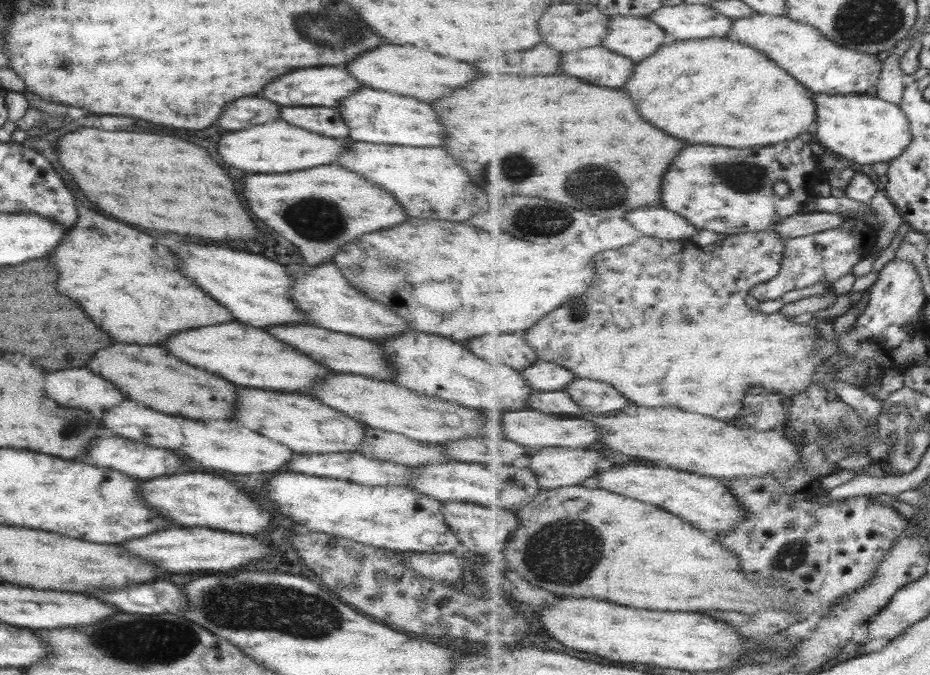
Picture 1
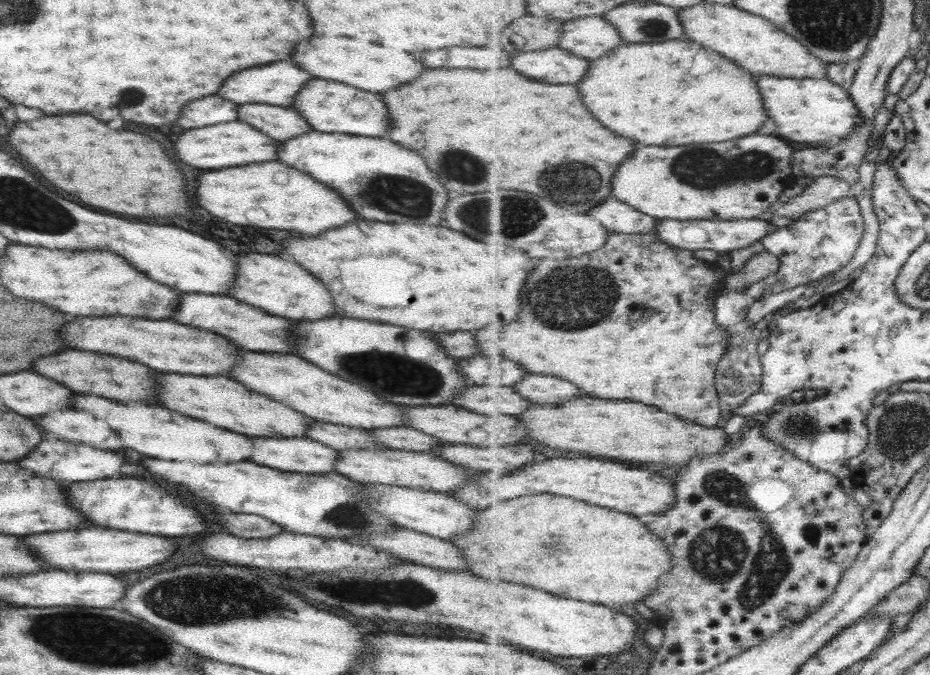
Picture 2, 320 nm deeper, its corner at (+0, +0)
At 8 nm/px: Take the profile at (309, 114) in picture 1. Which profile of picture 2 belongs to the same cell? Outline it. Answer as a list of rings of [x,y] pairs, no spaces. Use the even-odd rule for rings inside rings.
[[[241,104],[237,106],[237,120],[257,128],[271,140],[287,140],[309,132],[309,126],[291,108],[285,110],[267,104]]]

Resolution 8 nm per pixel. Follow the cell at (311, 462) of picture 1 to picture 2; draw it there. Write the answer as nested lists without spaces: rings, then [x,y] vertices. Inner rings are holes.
[[[251,438],[251,454],[249,454],[249,461],[273,468],[273,470],[281,472],[294,472],[301,474],[319,474],[326,473],[332,470],[335,459],[336,451],[332,448],[327,448],[324,444],[319,444],[315,440],[309,438]]]

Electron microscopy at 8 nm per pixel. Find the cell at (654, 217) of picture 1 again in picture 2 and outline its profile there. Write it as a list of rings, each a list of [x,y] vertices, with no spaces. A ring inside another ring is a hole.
[[[611,195],[604,202],[587,214],[600,220],[608,228],[609,233],[639,234],[654,233],[659,218],[644,214],[633,206],[621,202]]]

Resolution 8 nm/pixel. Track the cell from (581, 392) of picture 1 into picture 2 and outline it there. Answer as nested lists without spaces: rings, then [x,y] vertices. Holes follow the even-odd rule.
[[[529,373],[523,380],[515,384],[514,389],[531,402],[537,404],[561,404],[573,398],[581,398],[581,388],[572,381],[556,376],[539,376]]]

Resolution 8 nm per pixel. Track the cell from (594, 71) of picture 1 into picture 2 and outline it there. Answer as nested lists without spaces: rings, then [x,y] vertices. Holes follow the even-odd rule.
[[[557,46],[512,53],[510,68],[548,84],[578,85],[589,74],[591,67],[591,59],[577,56]]]

